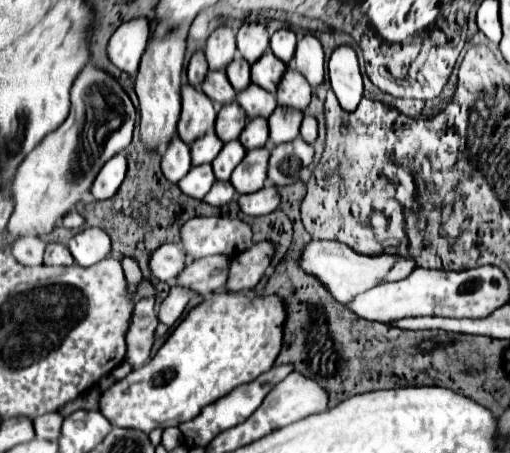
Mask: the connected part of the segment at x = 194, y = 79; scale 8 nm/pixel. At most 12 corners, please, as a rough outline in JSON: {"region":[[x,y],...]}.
{"region":[[203,52],[193,54],[187,66],[187,78],[199,90],[207,72]]}

